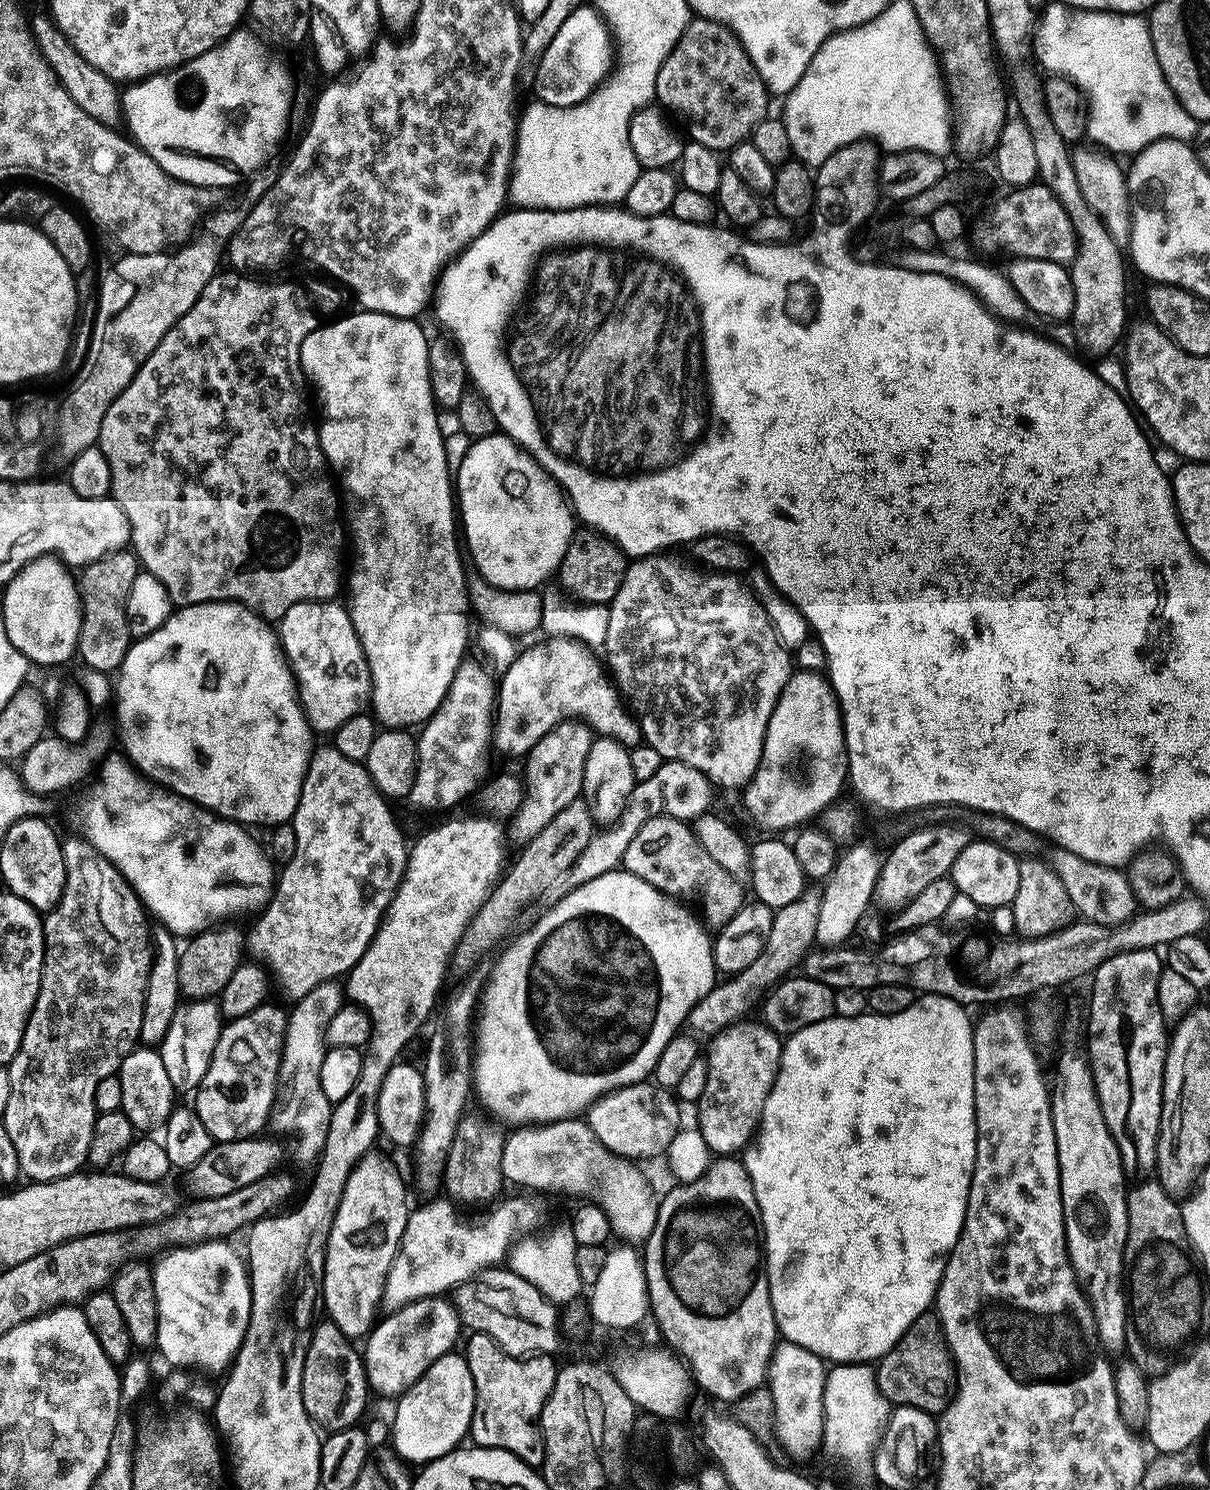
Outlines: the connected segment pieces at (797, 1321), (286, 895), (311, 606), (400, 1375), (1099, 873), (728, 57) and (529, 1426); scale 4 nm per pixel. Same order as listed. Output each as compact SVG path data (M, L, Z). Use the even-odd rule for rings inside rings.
M931 994L921 995L902 1014L890 1014L889 1016L877 1016L875 1014L863 1014L858 1016L831 1016L828 1020L814 1022L814 1026L799 1028L791 1033L783 1041L780 1050L780 1069L772 1083L770 1094L766 1098L766 1106L760 1115L760 1126L752 1141L742 1156L742 1163L748 1171L750 1182L754 1186L754 1198L758 1198L760 1207L760 1223L762 1225L762 1239L766 1253L766 1264L788 1264L788 1266L766 1266L768 1269L768 1289L770 1290L770 1302L776 1315L776 1326L779 1335L789 1344L797 1344L814 1355L819 1356L825 1362L838 1364L858 1364L861 1362L876 1362L884 1356L906 1334L908 1327L915 1320L919 1320L922 1313L933 1307L936 1299L936 1291L940 1285L940 1279L944 1273L944 1261L952 1247L958 1242L960 1231L964 1225L964 1215L968 1205L968 1191L972 1181L972 1171L976 1161L976 1107L974 1106L974 1050L972 1049L973 1021L968 1021L969 1009L965 1005L952 1001L950 997Z
M335 746L317 747L313 751L312 760L308 763L300 787L298 806L290 821L298 838L298 850L294 850L294 858L290 858L290 862L279 869L278 879L270 892L270 899L254 920L257 924L264 924L264 928L268 928L268 924L272 924L272 928L280 928L280 920L284 920L284 916L292 920L292 960L296 960L296 964L288 964L288 960L284 960L284 968L288 968L288 976L296 976L296 980L292 980L292 984L284 984L284 992L288 992L284 1000L288 1002L302 999L314 986L324 983L329 978L339 977L339 972L341 974L351 972L352 967L368 949L380 921L384 919L385 912L380 909L380 888L374 886L370 880L368 882L358 880L368 876L360 872L360 862L354 864L356 852L360 860L360 850L342 850L344 838L342 828L348 828L346 834L350 834L352 830L350 818L354 818L346 802L356 802L346 800L346 796L352 796L352 782L356 776L360 776L364 768L363 763L356 768L346 768L346 757L338 754Z
M307 600L298 606L290 606L286 614L278 621L278 639L285 657L291 667L298 685L298 695L304 705L308 722L317 733L335 733L338 726L369 707L372 694L372 679L368 669L368 659L360 645L358 634L348 617L347 607L340 602Z
M444 1298L416 1300L404 1308L395 1309L384 1321L377 1323L366 1337L368 1345L362 1348L364 1372L373 1393L399 1397L437 1358L453 1349L456 1335L462 1325L456 1309Z
M1052 846L1049 849L1046 864L1058 882L1062 882L1066 894L1070 894L1073 909L1085 921L1101 926L1119 926L1136 915L1138 905L1132 893L1132 885L1120 868L1106 868L1086 858L1078 858L1078 854L1065 848Z
M696 18L658 70L656 100L665 113L673 112L684 123L691 143L724 154L745 143L763 122L770 93L740 40L723 25Z
M481 1332L469 1335L468 1349L463 1349L470 1374L474 1378L476 1405L472 1415L470 1440L482 1448L501 1448L533 1466L543 1465L540 1415L556 1381L558 1364L548 1354L511 1356Z

